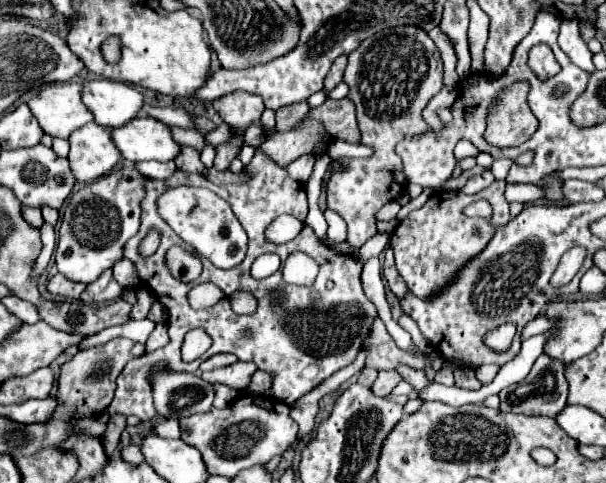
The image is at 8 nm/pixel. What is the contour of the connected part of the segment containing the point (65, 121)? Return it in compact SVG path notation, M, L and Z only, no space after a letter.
M79 82L49 84L27 100L31 114L45 134L67 138L67 134L93 120L93 114L81 102L81 88L83 84Z

